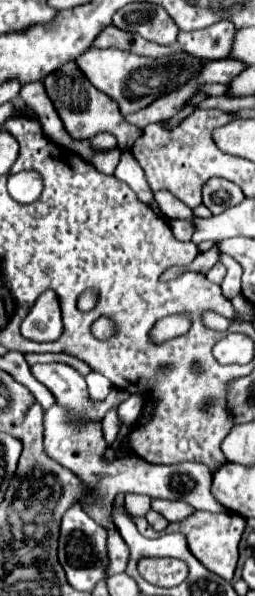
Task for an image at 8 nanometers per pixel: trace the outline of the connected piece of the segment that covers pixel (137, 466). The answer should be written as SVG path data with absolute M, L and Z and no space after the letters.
M57 403L45 411L45 449L49 457L53 457L57 463L77 473L81 483L85 483L85 487L91 489L93 499L97 499L93 501L91 507L85 509L85 513L93 517L107 531L107 549L108 555L111 555L109 575L121 573L123 569L126 569L129 561L129 548L110 517L112 502L117 495L143 493L155 499L183 499L195 509L203 509L203 511L213 511L213 513L225 511L225 507L219 505L215 497L211 495L211 471L205 469L203 463L185 461L179 465L149 465L147 461L141 461L134 453L107 461L105 457L107 448L100 422L77 425L69 417L69 413L65 413L65 409L61 409L61 405Z

